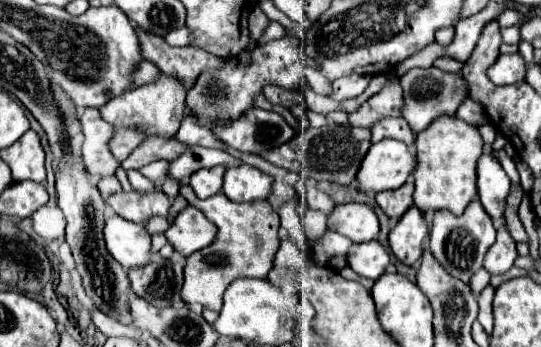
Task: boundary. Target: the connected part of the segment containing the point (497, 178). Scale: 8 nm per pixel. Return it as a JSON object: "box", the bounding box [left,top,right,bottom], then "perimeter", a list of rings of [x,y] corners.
{"box":[477,155,511,221],"perimeter":[[[483,155],[477,167],[479,175],[479,199],[493,221],[501,221],[507,205],[507,195],[511,189],[511,181],[503,171],[501,163],[497,163],[491,155]]]}

